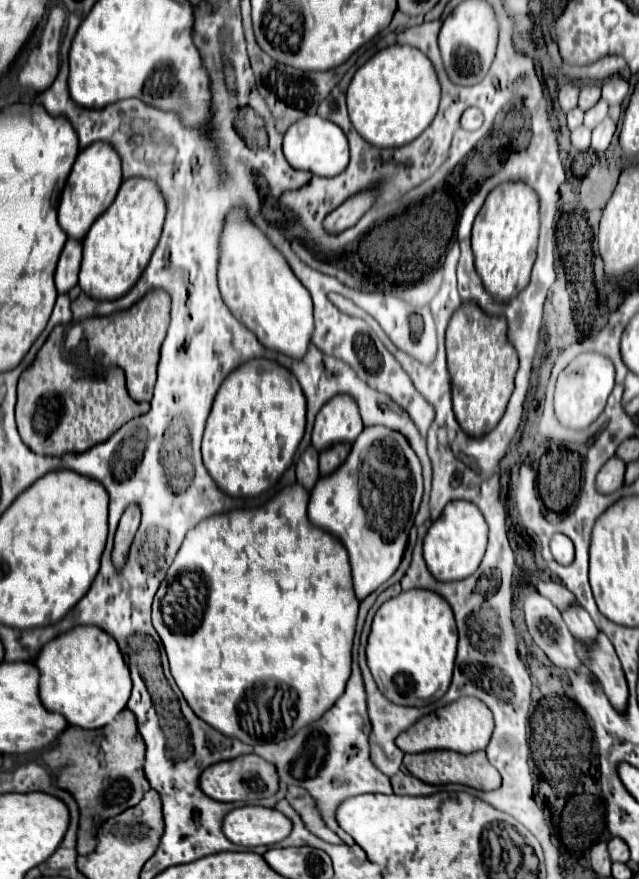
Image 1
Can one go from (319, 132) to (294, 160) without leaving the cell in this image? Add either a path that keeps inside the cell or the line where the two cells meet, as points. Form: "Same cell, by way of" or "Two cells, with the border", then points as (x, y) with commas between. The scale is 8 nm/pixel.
Same cell, by way of (311, 148)

